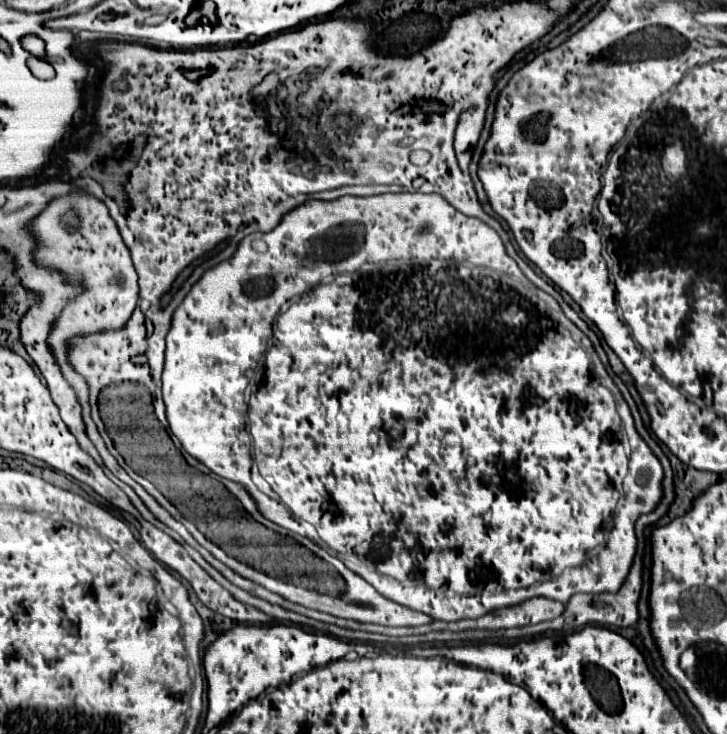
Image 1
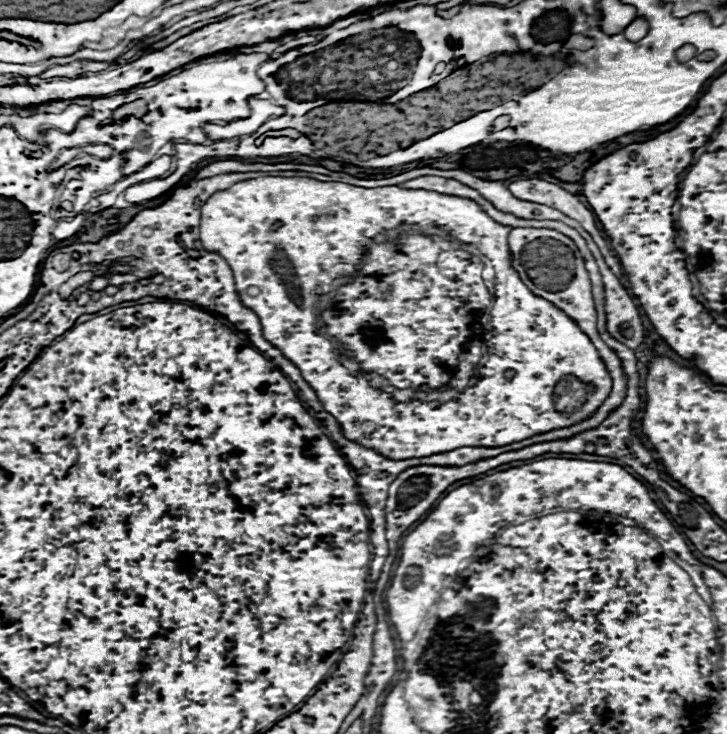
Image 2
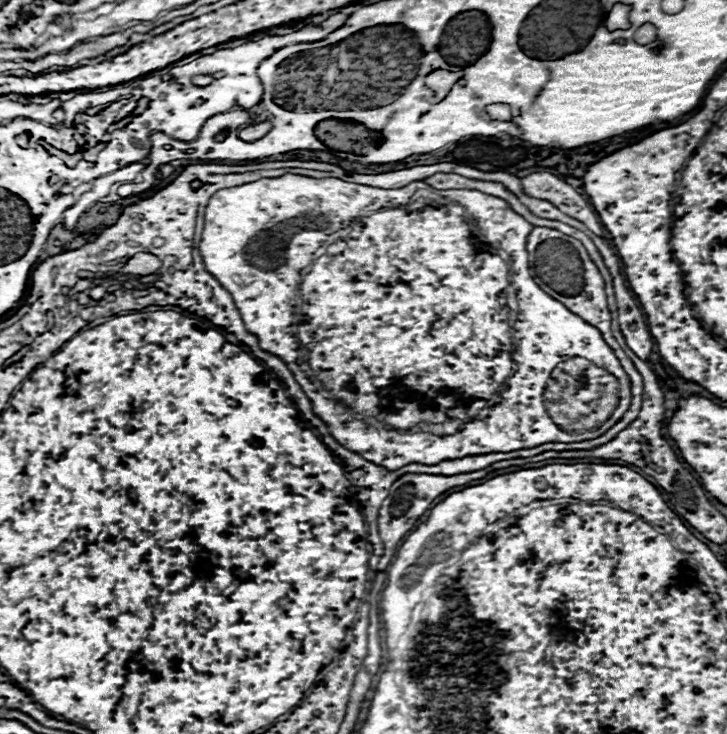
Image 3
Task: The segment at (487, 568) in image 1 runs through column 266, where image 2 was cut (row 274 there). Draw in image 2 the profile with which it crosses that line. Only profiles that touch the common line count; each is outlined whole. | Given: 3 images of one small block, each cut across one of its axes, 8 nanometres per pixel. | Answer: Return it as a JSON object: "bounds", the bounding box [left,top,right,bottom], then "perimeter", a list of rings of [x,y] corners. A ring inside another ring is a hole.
{"bounds":[200,176,612,460],"perimeter":[[[266,176],[266,178],[254,178],[254,180],[244,180],[244,182],[238,182],[238,184],[234,184],[234,186],[230,186],[230,188],[228,188],[228,190],[220,190],[220,192],[216,192],[216,194],[212,194],[212,196],[210,196],[210,198],[208,198],[208,200],[206,200],[206,204],[204,204],[204,206],[202,206],[202,220],[200,220],[200,242],[202,242],[202,246],[204,246],[204,250],[208,250],[208,252],[218,252],[218,254],[220,254],[220,256],[222,256],[222,258],[224,258],[224,260],[226,260],[226,262],[228,262],[228,266],[230,266],[230,270],[232,270],[232,276],[234,276],[234,282],[236,282],[236,292],[238,292],[238,296],[240,296],[240,300],[242,300],[242,304],[244,304],[244,306],[246,306],[246,308],[250,308],[250,310],[254,310],[254,312],[256,312],[256,316],[258,316],[258,318],[260,318],[260,322],[262,322],[262,332],[264,332],[264,338],[266,338],[266,340],[268,340],[268,342],[270,342],[270,344],[274,344],[274,346],[276,346],[276,348],[278,348],[278,350],[280,350],[280,352],[282,352],[282,356],[286,356],[286,358],[288,358],[288,360],[290,360],[290,362],[292,362],[292,364],[294,364],[294,366],[296,366],[296,368],[298,368],[298,370],[300,370],[300,372],[302,372],[302,378],[304,378],[304,380],[306,380],[306,382],[308,382],[308,384],[310,384],[310,386],[312,386],[312,388],[314,388],[314,392],[316,392],[316,394],[318,394],[318,400],[320,400],[320,402],[322,402],[322,406],[324,406],[324,408],[326,408],[326,412],[330,412],[330,414],[332,414],[332,416],[334,416],[334,418],[336,418],[336,420],[338,420],[338,424],[340,424],[340,428],[342,428],[342,434],[344,434],[344,436],[346,436],[346,438],[348,438],[348,440],[354,440],[354,442],[358,442],[358,444],[362,444],[362,446],[366,446],[366,448],[372,448],[372,450],[374,450],[374,452],[378,452],[378,454],[382,454],[382,456],[386,456],[386,458],[390,458],[390,460],[406,460],[406,458],[424,458],[424,456],[434,456],[434,454],[444,454],[444,452],[448,452],[448,451],[450,451],[450,452],[452,452],[452,450],[456,450],[456,448],[462,448],[462,447],[480,447],[480,446],[481,446],[481,447],[484,447],[484,448],[498,448],[498,446],[506,446],[506,444],[512,444],[512,442],[520,442],[520,440],[526,440],[526,438],[530,438],[530,436],[536,436],[536,434],[546,434],[546,432],[550,432],[550,430],[558,430],[558,428],[566,428],[566,426],[572,426],[572,424],[578,424],[578,422],[582,422],[582,420],[586,420],[586,418],[590,418],[590,416],[592,416],[592,414],[594,414],[594,412],[596,412],[596,410],[598,410],[598,406],[600,406],[600,404],[602,404],[602,402],[604,402],[604,400],[606,400],[606,398],[608,398],[608,396],[610,396],[610,392],[612,392],[612,378],[610,378],[610,374],[608,374],[608,370],[606,370],[606,364],[604,364],[604,362],[602,362],[602,358],[600,358],[600,354],[598,354],[598,350],[596,350],[596,346],[594,346],[594,344],[592,344],[592,342],[590,342],[590,338],[588,338],[588,336],[586,336],[586,334],[584,334],[584,332],[580,332],[580,328],[578,328],[578,324],[576,324],[576,322],[574,322],[574,320],[572,320],[572,318],[570,318],[570,316],[566,316],[566,314],[564,314],[564,312],[562,312],[562,310],[560,310],[560,308],[558,308],[558,306],[554,306],[554,304],[550,304],[550,302],[548,302],[548,300],[544,300],[544,298],[540,298],[540,296],[536,296],[536,294],[532,294],[532,292],[530,292],[530,288],[526,288],[526,284],[522,284],[522,280],[520,280],[520,276],[518,276],[518,272],[516,272],[516,270],[514,270],[514,268],[512,268],[512,252],[510,252],[510,248],[508,248],[508,234],[510,234],[510,232],[512,232],[512,226],[504,226],[504,224],[498,224],[498,222],[494,222],[494,220],[492,220],[492,218],[490,218],[490,216],[488,216],[488,214],[486,214],[486,212],[484,212],[484,210],[482,210],[482,208],[480,208],[480,206],[478,206],[478,204],[476,204],[476,202],[474,202],[474,200],[468,200],[468,198],[460,198],[460,196],[448,196],[448,194],[438,194],[438,192],[434,192],[434,202],[426,202],[426,192],[424,192],[424,190],[408,190],[408,188],[400,188],[400,186],[382,186],[382,188],[360,188],[360,186],[350,186],[350,184],[346,184],[346,183],[344,183],[344,182],[321,182],[321,181],[320,181],[320,180],[315,180],[315,179],[314,179],[314,178],[282,178],[282,176]],[[344,192],[346,192],[346,194],[344,194]],[[338,204],[340,204],[340,206],[338,206]],[[398,224],[442,224],[442,226],[444,226],[444,228],[446,228],[446,232],[450,232],[450,236],[448,236],[448,238],[440,238],[440,236],[434,236],[434,238],[432,238],[432,236],[426,236],[426,234],[422,234],[422,232],[414,232],[414,230],[412,230],[412,232],[404,232],[404,230],[402,230],[402,232],[398,232],[398,234],[396,234],[396,240],[394,240],[394,242],[372,242],[372,244],[370,244],[370,240],[372,240],[372,238],[374,238],[374,236],[376,236],[376,234],[382,234],[382,232],[386,232],[386,230],[394,230],[394,228],[396,228],[396,226],[398,226]],[[314,228],[316,228],[316,230],[314,230]],[[350,242],[352,242],[352,246],[350,246]],[[368,244],[370,244],[370,246],[368,246]],[[364,246],[368,246],[368,248],[366,248],[366,252],[364,252],[364,254],[362,254],[362,260],[356,260],[356,258],[360,258],[360,252],[362,252],[362,250],[364,250]],[[462,249],[463,249],[463,250],[462,250]],[[312,250],[314,250],[314,252],[312,252]],[[464,251],[466,251],[466,252],[467,252],[467,253],[468,253],[468,254],[466,254],[466,252],[464,252]],[[348,254],[352,254],[352,256],[354,256],[354,260],[348,260]],[[374,256],[380,256],[380,258],[382,258],[382,260],[380,260],[380,262],[376,262],[376,258],[374,258]],[[482,256],[485,256],[485,257],[486,257],[486,258],[488,258],[488,259],[489,259],[489,266],[490,266],[490,267],[489,267],[489,269],[491,269],[491,271],[492,271],[492,273],[493,273],[493,275],[494,275],[494,278],[495,278],[495,273],[496,273],[496,280],[494,280],[494,284],[496,284],[496,289],[494,289],[494,290],[493,290],[493,291],[490,291],[490,288],[488,288],[488,286],[486,286],[486,284],[484,284],[484,280],[482,280],[482,270],[484,270],[484,264],[483,264],[483,262],[482,262],[482,261],[481,261],[481,257],[482,257]],[[475,257],[476,257],[476,259],[477,259],[477,258],[478,258],[478,259],[479,259],[479,260],[474,260],[474,259],[475,259]],[[388,260],[392,260],[392,262],[394,262],[394,260],[398,260],[398,264],[396,264],[396,266],[394,266],[394,264],[392,264],[392,266],[390,266],[390,264],[388,264]],[[490,260],[492,260],[492,263],[491,263],[491,261],[490,261]],[[493,266],[494,266],[494,267],[493,267]],[[336,278],[340,278],[340,284],[338,284],[338,286],[336,286],[336,290],[334,290],[334,292],[332,292],[332,282],[334,282],[334,280],[336,280]],[[248,286],[258,286],[258,288],[260,288],[260,294],[258,294],[258,296],[248,296],[248,294],[246,294],[246,288],[248,288]],[[330,292],[332,292],[332,296],[330,296],[330,300],[328,300],[328,302],[330,302],[330,306],[320,306],[320,302],[318,302],[318,298],[320,298],[320,296],[324,296],[324,294],[330,294]],[[484,338],[486,338],[486,340],[484,340]],[[342,358],[346,358],[346,360],[350,360],[350,362],[356,362],[356,364],[358,364],[358,366],[360,366],[360,374],[356,374],[356,376],[352,376],[352,374],[350,374],[350,372],[348,372],[348,370],[346,370],[346,368],[344,368],[344,366],[342,366]],[[386,358],[388,358],[388,360],[390,360],[390,362],[386,362]],[[386,368],[388,368],[388,374],[386,374]],[[372,372],[376,372],[376,374],[380,374],[380,376],[384,376],[384,378],[386,378],[386,376],[406,376],[406,378],[408,378],[408,380],[406,380],[406,384],[408,384],[408,382],[410,382],[410,384],[408,384],[408,386],[420,386],[420,384],[428,384],[428,388],[438,388],[438,390],[452,390],[452,392],[458,392],[458,396],[456,396],[456,400],[450,400],[450,402],[446,402],[446,404],[440,404],[440,402],[438,402],[438,401],[429,401],[429,402],[420,402],[420,400],[412,400],[412,402],[410,402],[410,404],[396,404],[396,402],[394,402],[394,400],[392,400],[392,396],[390,396],[390,394],[386,394],[386,392],[380,392],[380,390],[378,390],[378,388],[370,388],[370,386],[368,386],[368,374],[372,374]],[[568,374],[574,374],[574,376],[576,376],[576,378],[580,378],[580,380],[582,380],[582,382],[592,382],[592,384],[594,384],[594,386],[596,386],[596,390],[594,390],[594,394],[592,394],[592,396],[588,396],[588,402],[586,402],[586,404],[584,404],[584,406],[582,406],[582,408],[578,408],[578,410],[576,410],[576,412],[574,412],[574,414],[572,414],[572,416],[562,416],[562,414],[560,414],[560,412],[556,412],[556,410],[554,410],[554,404],[552,404],[552,390],[554,390],[554,386],[556,386],[556,382],[558,382],[558,380],[562,380],[562,378],[564,378],[564,376],[568,376]]]}

